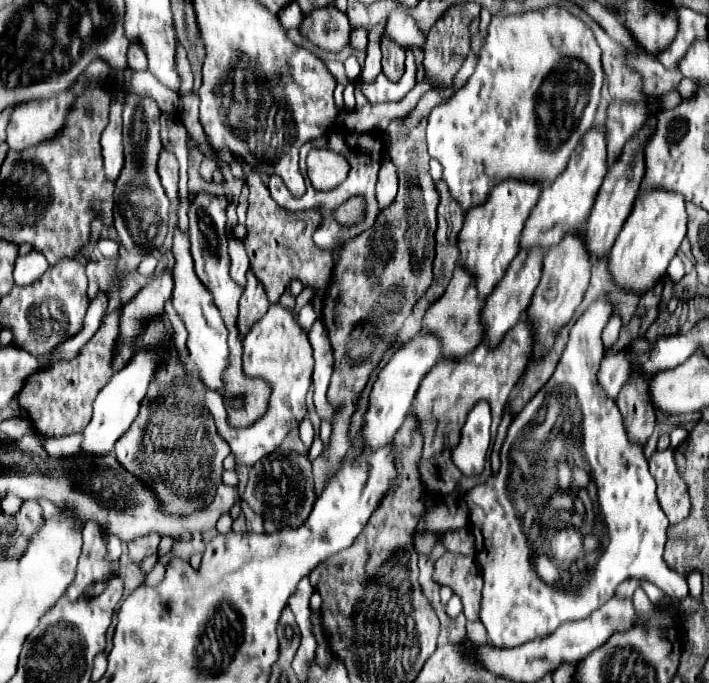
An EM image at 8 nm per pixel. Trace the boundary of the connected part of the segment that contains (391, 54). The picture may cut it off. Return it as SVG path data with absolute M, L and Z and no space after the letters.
M382 43L382 47L388 49L388 51L384 51L382 73L384 73L388 79L398 81L398 79L402 77L402 73L404 73L404 51L402 51L402 55L400 55L400 51L394 51L394 49L398 49L398 47L394 47L394 45Z

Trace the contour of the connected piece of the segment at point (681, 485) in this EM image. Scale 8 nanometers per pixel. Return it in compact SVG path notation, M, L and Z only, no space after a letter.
M670 447L666 451L656 451L650 457L650 471L658 485L656 495L660 507L668 517L670 525L684 521L690 515L690 497L688 497L688 487L676 469L674 449Z

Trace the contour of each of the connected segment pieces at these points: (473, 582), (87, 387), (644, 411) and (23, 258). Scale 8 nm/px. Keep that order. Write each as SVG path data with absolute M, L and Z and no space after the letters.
M446 553L434 563L432 579L438 585L448 585L456 595L462 597L464 615L468 621L478 619L480 611L480 593L482 593L482 575L476 567L474 557Z
M112 311L104 317L96 335L82 347L80 355L68 363L56 363L54 367L32 375L20 389L18 403L28 409L28 417L34 429L46 437L64 437L80 433L92 417L92 403L100 389L112 379L112 359L116 353L116 335L120 333L120 311Z
M634 373L632 379L628 379L628 383L622 387L616 405L624 417L628 437L644 445L656 425L654 407L648 395L648 379Z
M30 251L28 255L20 255L15 261L13 279L16 285L30 285L36 281L44 269L46 269L46 259L38 251Z

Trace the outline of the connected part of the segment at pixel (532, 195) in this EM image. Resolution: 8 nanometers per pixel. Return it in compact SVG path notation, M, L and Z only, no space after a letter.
M506 179L504 183L498 183L492 189L492 193L482 205L472 207L472 211L466 213L464 227L458 239L460 249L458 263L476 277L480 297L492 293L492 287L496 287L496 283L504 277L510 261L516 257L520 249L520 231L524 229L524 223L532 211L532 205L536 205L538 197L540 197L540 183Z

